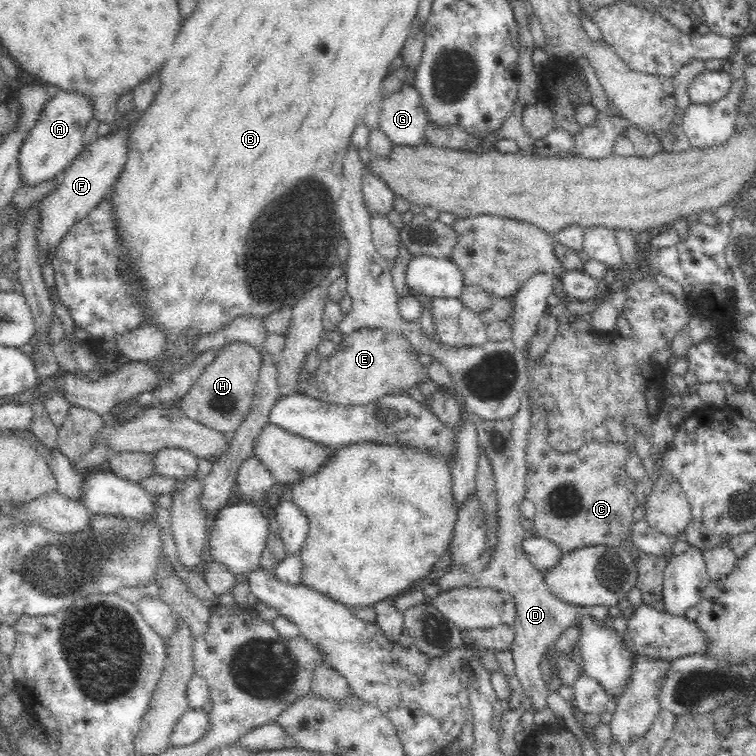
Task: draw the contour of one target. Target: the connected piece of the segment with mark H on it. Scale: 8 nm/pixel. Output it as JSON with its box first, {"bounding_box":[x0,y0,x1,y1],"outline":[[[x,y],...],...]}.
{"bounding_box":[177,340,262,433],"outline":[[[243,340],[227,343],[218,350],[215,359],[205,366],[177,405],[188,418],[214,430],[233,433],[251,413],[262,363],[261,350],[257,346]]]}

